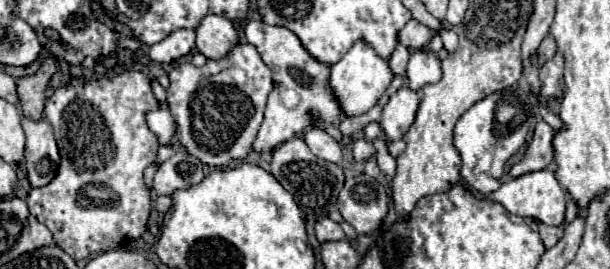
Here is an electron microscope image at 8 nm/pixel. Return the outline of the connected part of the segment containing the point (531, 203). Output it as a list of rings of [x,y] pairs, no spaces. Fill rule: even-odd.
[[[538,170],[538,172],[530,172],[524,174],[520,178],[512,178],[510,182],[504,182],[496,192],[483,195],[480,192],[470,188],[467,184],[463,184],[464,188],[476,198],[482,200],[496,200],[500,202],[508,212],[518,214],[518,216],[532,216],[536,220],[540,220],[542,224],[548,226],[560,226],[564,222],[564,212],[566,212],[566,192],[560,186],[560,182],[556,180],[552,170]]]

